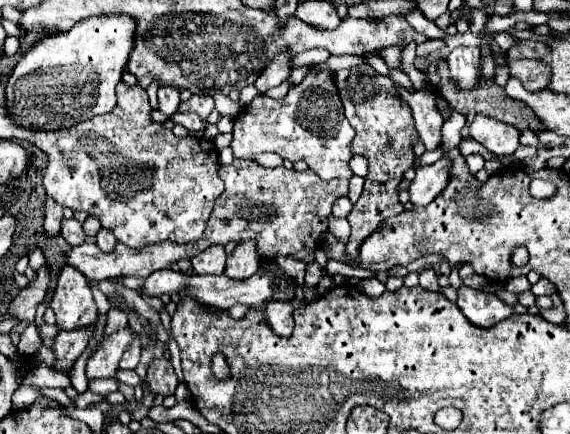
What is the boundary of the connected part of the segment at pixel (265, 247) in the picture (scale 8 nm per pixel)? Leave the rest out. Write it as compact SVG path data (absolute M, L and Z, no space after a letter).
M235 158L229 166L221 166L219 178L225 182L225 190L215 200L213 214L207 222L203 238L199 240L199 252L215 244L225 246L229 240L241 242L241 240L251 238L257 242L261 260L275 260L279 256L291 256L295 260L301 260L305 266L315 262L315 252L323 246L323 236L327 234L327 218L331 214L333 202L341 196L347 196L349 192L349 180L345 178L325 182L309 168L305 172L287 170L285 166L263 168L255 164L253 160L241 160L241 158Z

